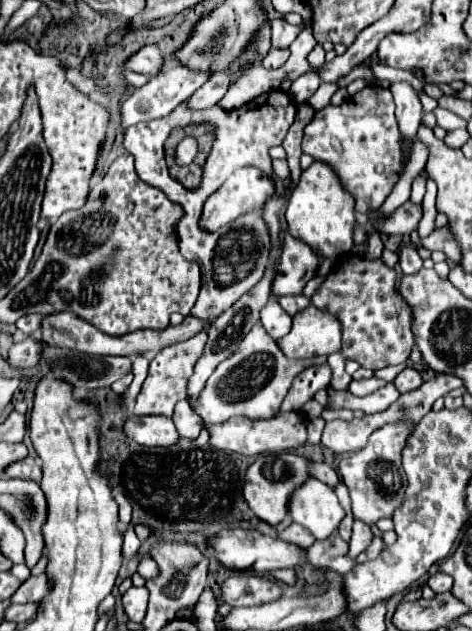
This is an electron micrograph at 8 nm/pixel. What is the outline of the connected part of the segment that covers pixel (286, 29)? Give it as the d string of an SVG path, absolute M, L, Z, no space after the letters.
M276 17L270 21L270 25L272 25L272 45L274 47L290 47L290 43L298 37L300 31L311 24L303 20L303 25L299 28L288 23L284 17Z

